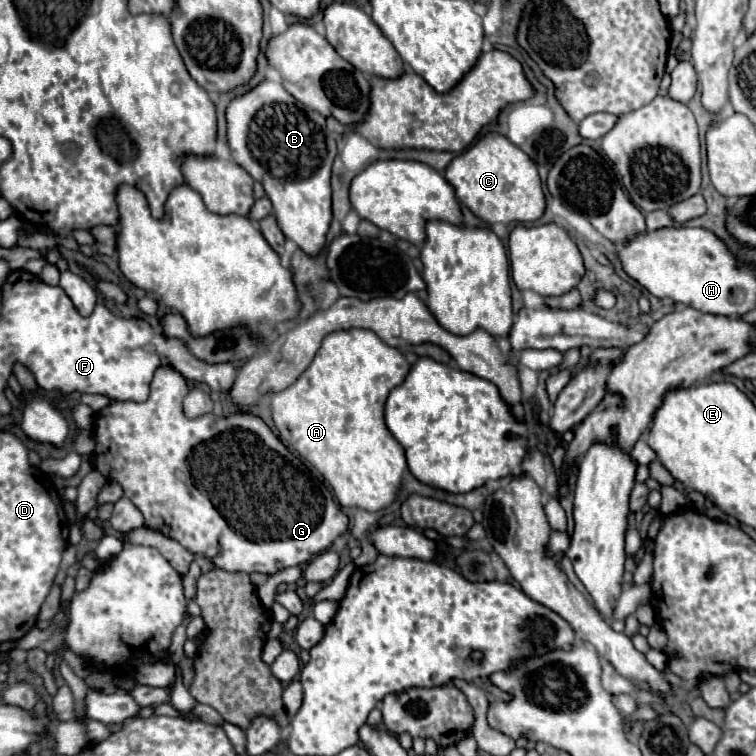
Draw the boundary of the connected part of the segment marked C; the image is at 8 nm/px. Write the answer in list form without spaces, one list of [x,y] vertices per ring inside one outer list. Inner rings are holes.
[[[487,134],[475,146],[455,156],[445,170],[445,178],[455,188],[459,202],[487,224],[535,222],[545,212],[545,192],[537,166],[521,148],[501,134]]]

